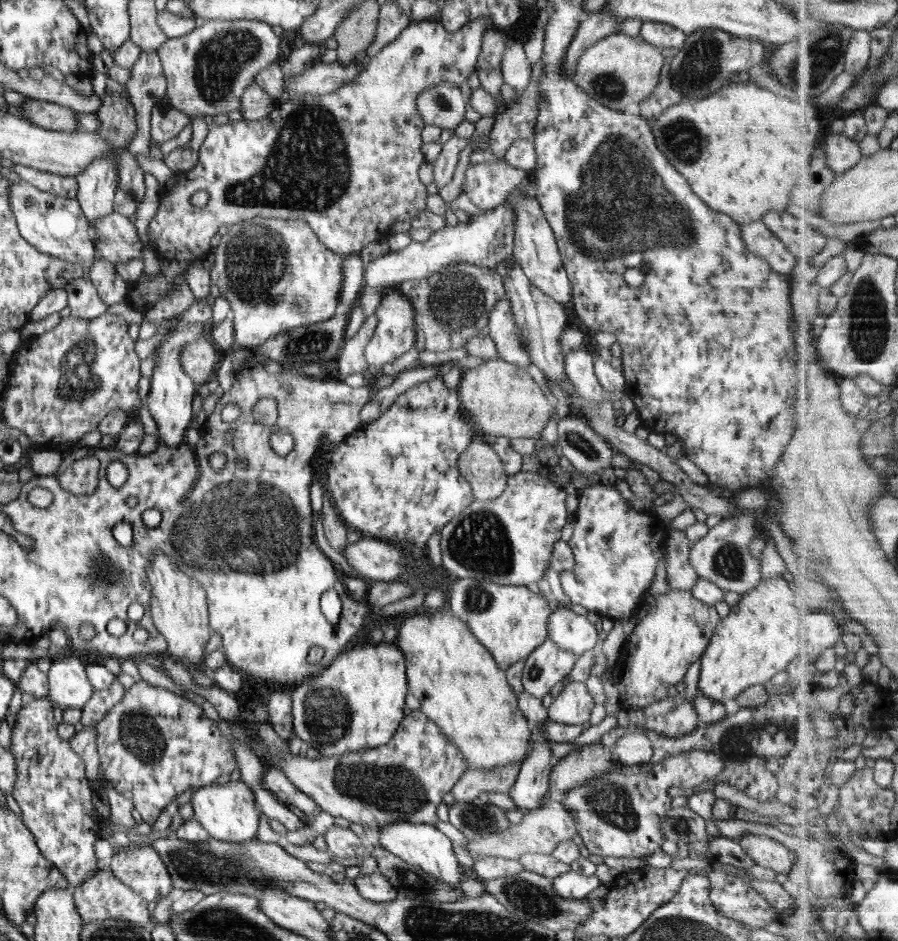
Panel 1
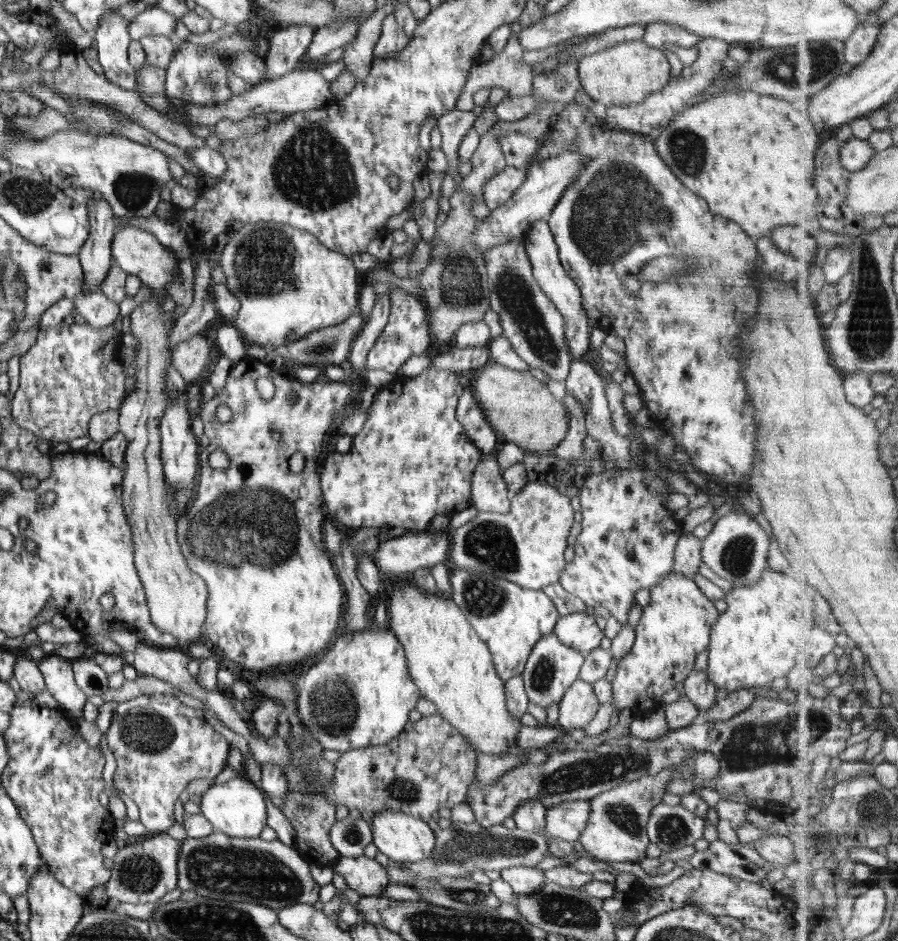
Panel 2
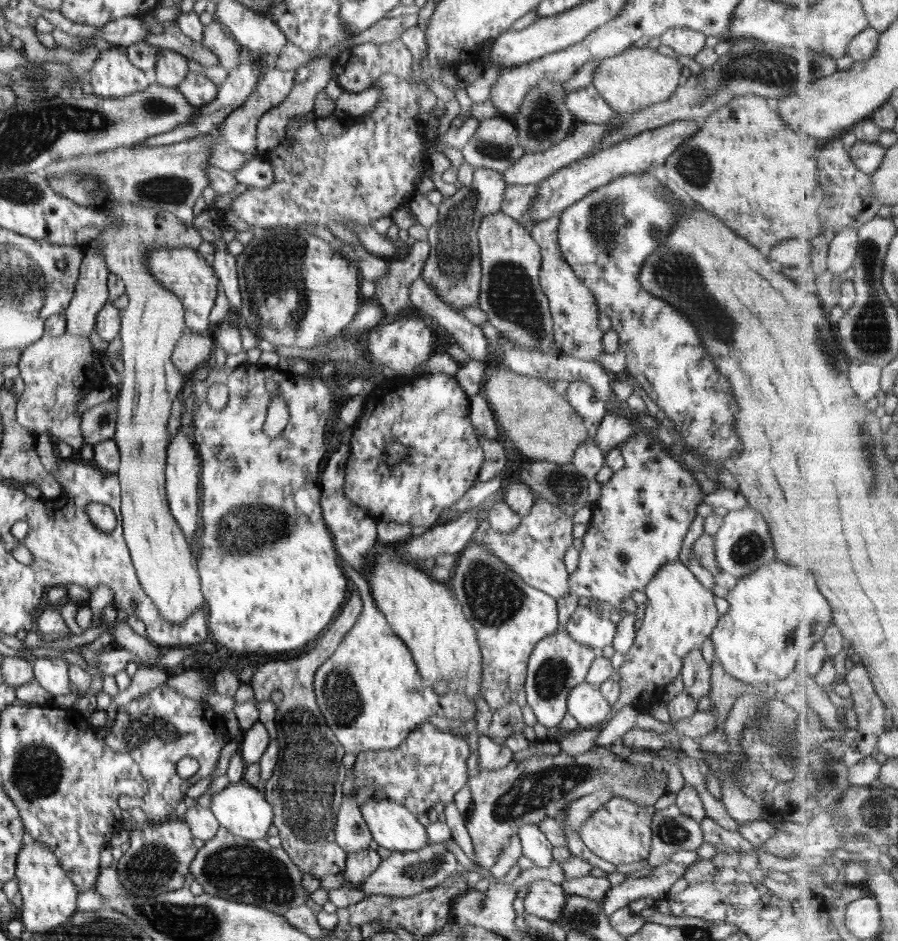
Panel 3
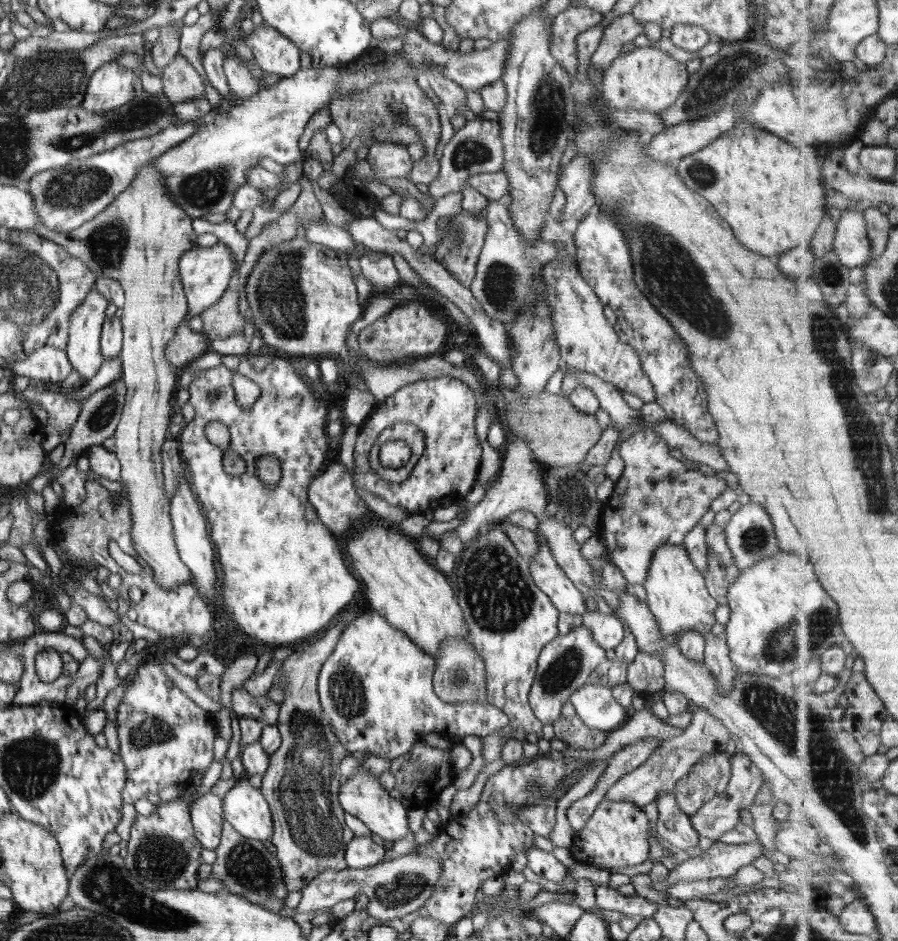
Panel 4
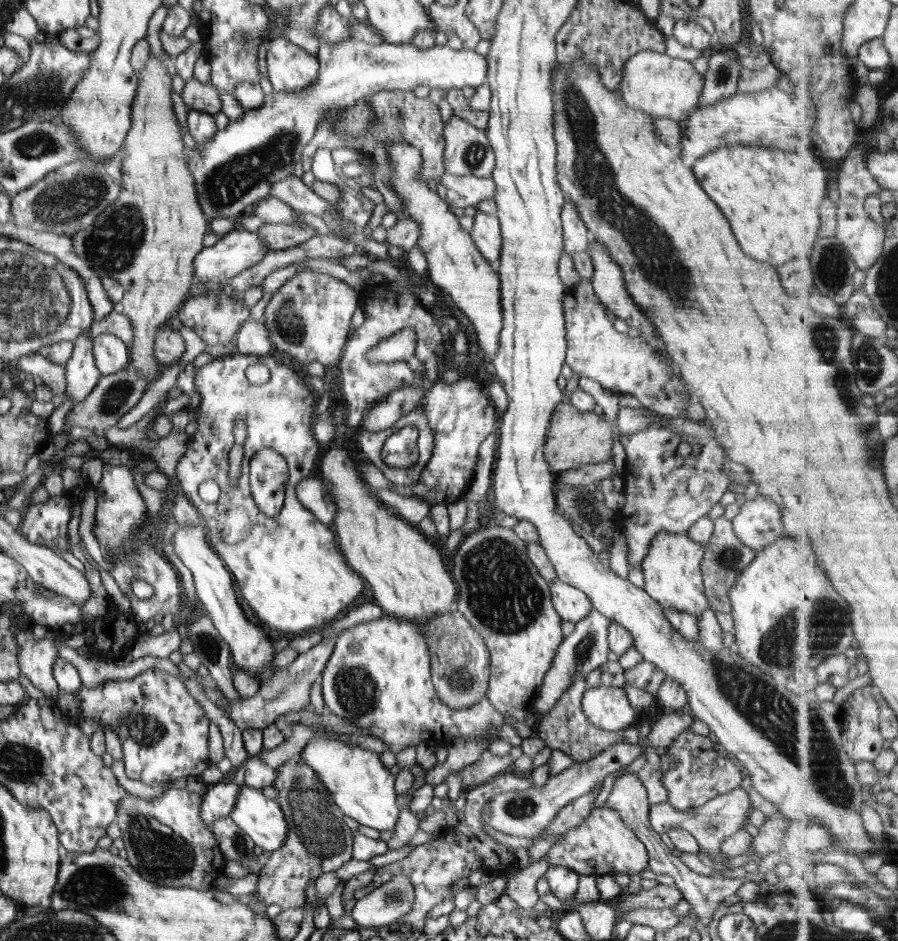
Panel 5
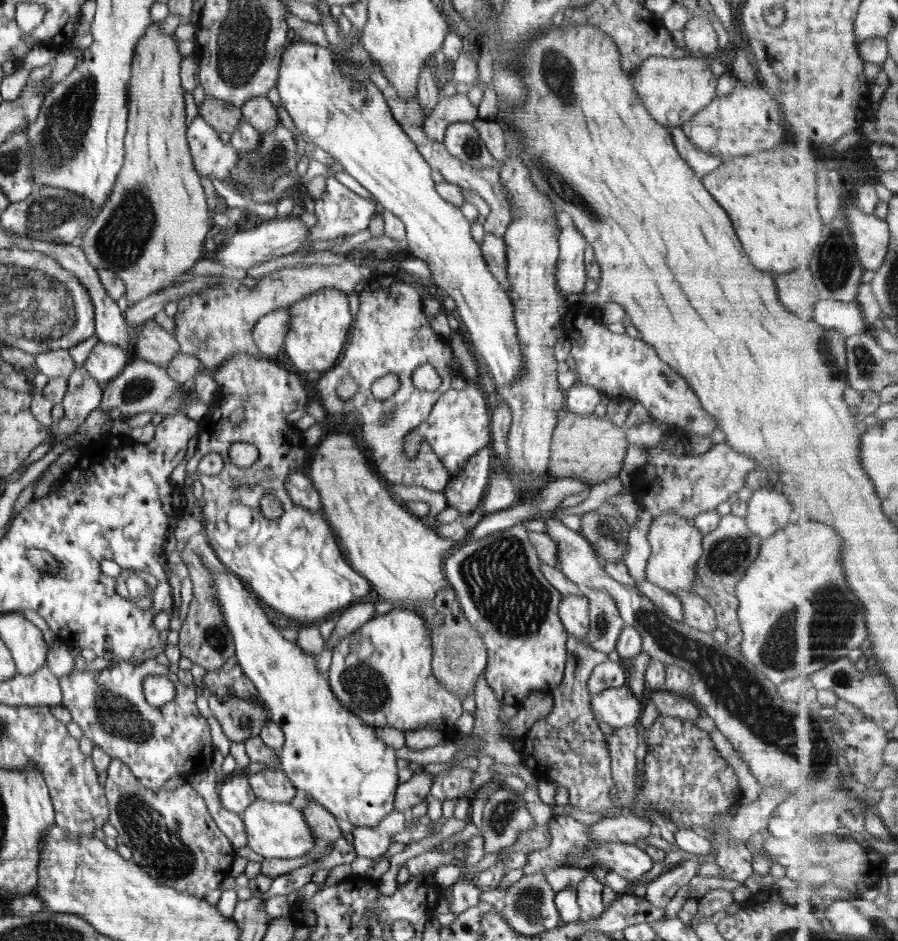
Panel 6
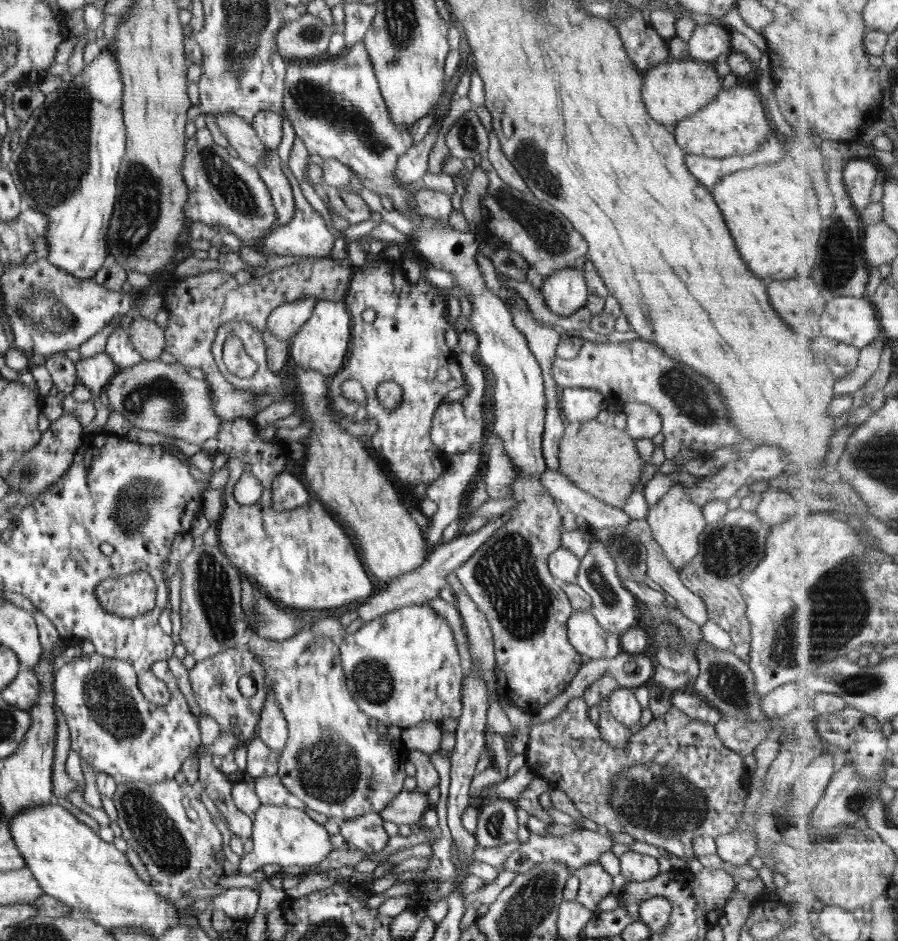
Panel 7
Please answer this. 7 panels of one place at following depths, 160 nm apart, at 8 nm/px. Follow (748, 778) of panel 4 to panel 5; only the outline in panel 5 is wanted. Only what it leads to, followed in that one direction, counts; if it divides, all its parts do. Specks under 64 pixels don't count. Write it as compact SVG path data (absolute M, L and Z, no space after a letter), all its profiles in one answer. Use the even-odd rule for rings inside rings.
M738 786L733 792L718 795L716 798L709 800L706 804L694 807L685 811L678 810L669 804L658 804L650 809L650 826L658 834L664 834L666 830L673 828L682 828L690 832L698 841L700 847L706 850L706 854L711 859L718 851L721 850L722 841L738 833L746 824L746 811L752 805L750 794L742 787Z

